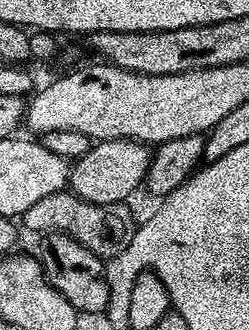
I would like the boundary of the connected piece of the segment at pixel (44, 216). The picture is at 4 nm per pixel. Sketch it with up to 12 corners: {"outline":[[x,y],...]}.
{"outline":[[64,189],[23,216],[37,236],[66,234],[103,260],[133,242],[125,202]]}

